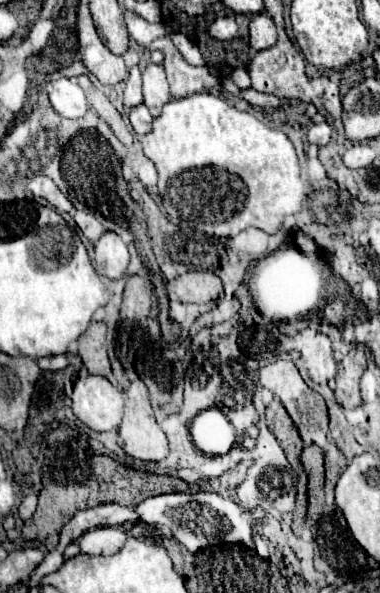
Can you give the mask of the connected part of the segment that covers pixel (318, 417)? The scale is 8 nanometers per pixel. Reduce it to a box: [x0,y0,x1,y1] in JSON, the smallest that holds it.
[259,360,345,504]

